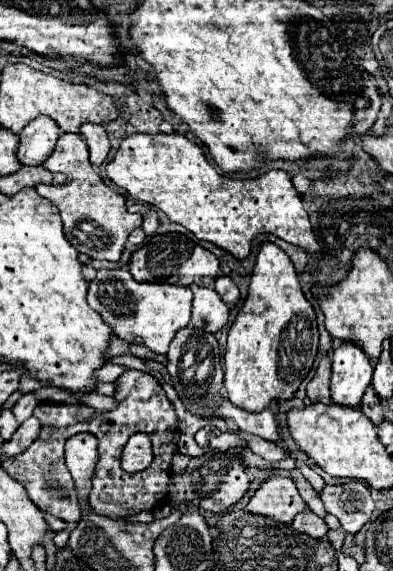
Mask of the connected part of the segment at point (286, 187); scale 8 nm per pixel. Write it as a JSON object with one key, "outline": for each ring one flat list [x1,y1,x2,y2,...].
{"outline":[[133,134,121,142,105,170,131,198,155,206,171,222,193,232,197,240,211,242,237,260,247,258,251,242,265,232,303,248,307,254,319,252,309,214,289,174,283,170,271,170,255,180,221,176,207,162,203,150,181,134]]}

